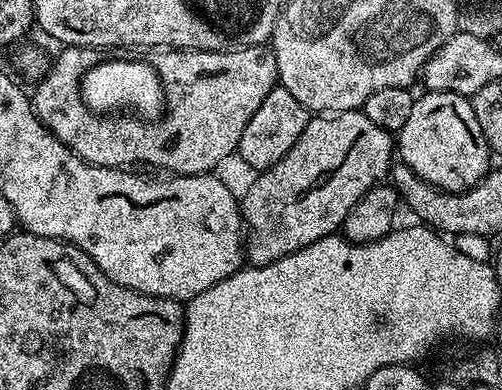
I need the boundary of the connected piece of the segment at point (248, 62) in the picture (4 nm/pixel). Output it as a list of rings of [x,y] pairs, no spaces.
[[[269,44],[221,51],[167,48],[165,51],[155,52],[158,54],[152,58],[153,67],[162,80],[165,110],[164,115],[151,123],[149,120],[135,119],[130,115],[103,115],[91,110],[82,101],[81,83],[85,73],[99,63],[99,50],[67,45],[61,52],[45,74],[50,80],[50,121],[46,128],[57,135],[76,156],[91,161],[94,165],[106,165],[109,169],[134,167],[137,161],[143,161],[146,165],[163,165],[166,168],[163,170],[174,175],[211,172],[220,159],[237,150],[240,135],[244,135],[248,119],[256,115],[266,96],[279,84],[276,55]]]

